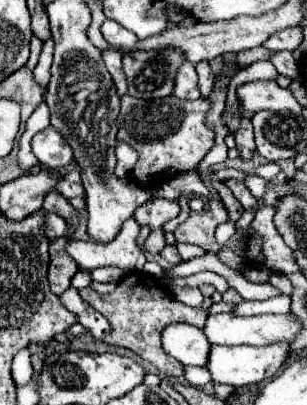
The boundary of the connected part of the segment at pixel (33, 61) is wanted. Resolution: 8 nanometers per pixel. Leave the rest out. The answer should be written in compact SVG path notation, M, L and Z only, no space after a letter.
M33 35L33 37L31 37L31 55L29 55L29 61L27 61L27 65L29 65L31 69L37 65L37 59L39 59L41 47L43 47L43 41L41 41L37 35Z

